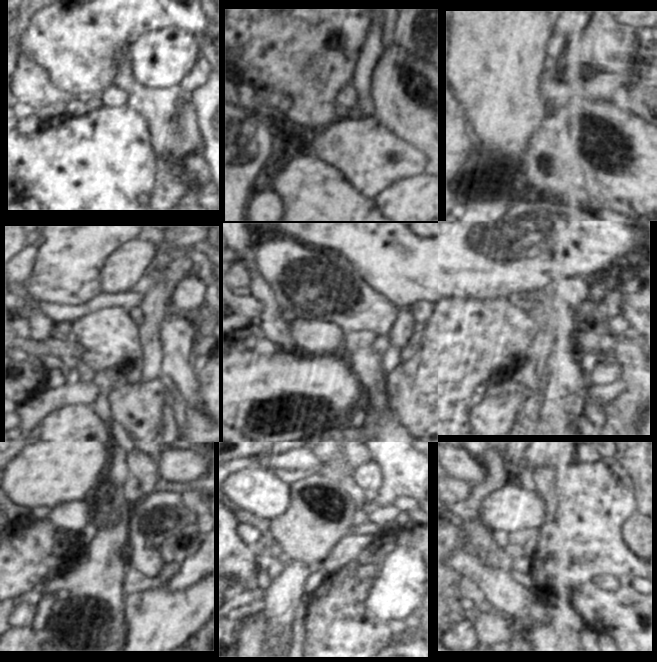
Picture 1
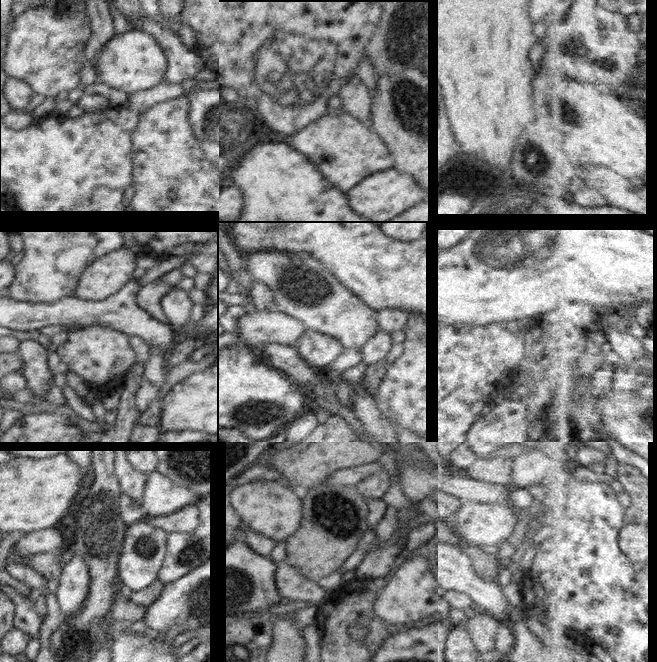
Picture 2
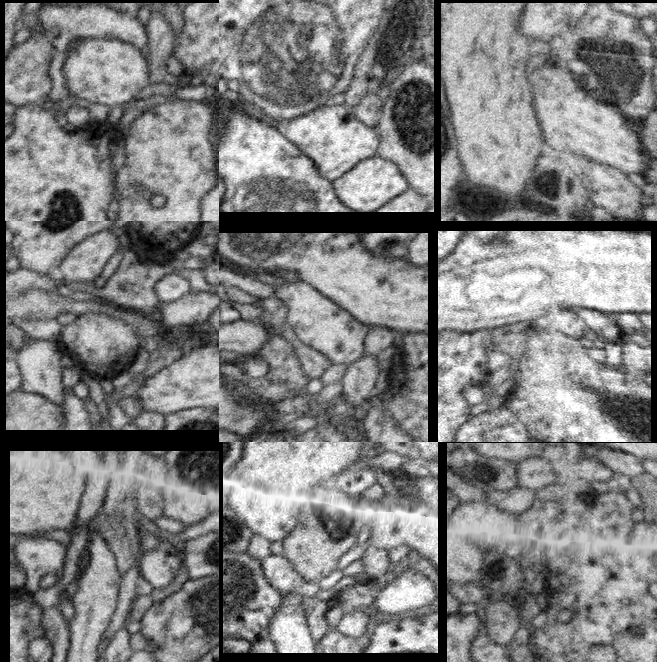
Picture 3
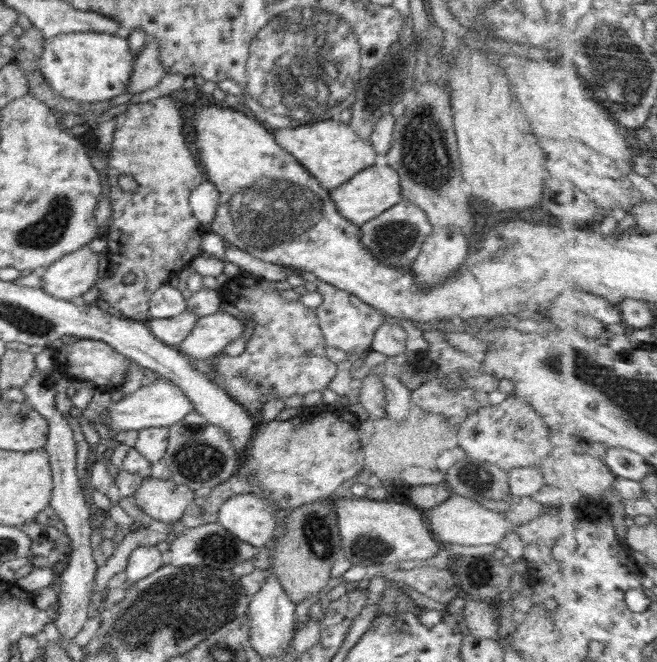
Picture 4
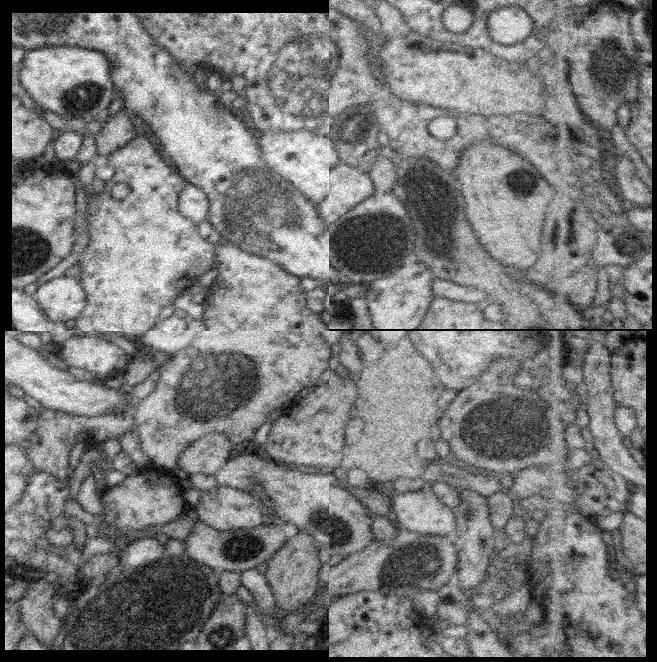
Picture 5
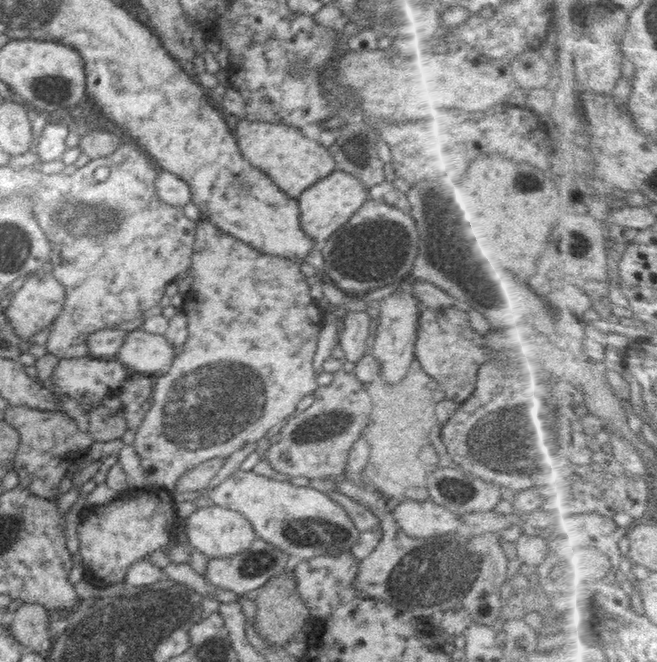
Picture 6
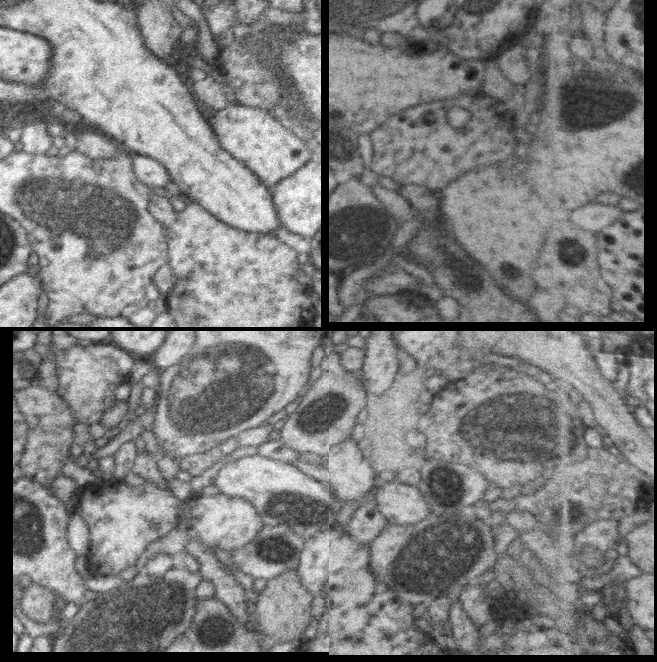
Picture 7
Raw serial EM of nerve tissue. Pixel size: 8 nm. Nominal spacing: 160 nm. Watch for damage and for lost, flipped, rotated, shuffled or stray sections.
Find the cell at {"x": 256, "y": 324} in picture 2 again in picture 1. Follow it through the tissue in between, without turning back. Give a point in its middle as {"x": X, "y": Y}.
{"x": 312, "y": 335}

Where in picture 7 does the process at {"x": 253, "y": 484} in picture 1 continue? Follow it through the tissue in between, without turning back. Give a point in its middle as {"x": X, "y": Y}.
{"x": 222, "y": 520}

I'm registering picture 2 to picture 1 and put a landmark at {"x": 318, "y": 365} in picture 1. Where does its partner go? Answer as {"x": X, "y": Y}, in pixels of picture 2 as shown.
{"x": 302, "y": 365}

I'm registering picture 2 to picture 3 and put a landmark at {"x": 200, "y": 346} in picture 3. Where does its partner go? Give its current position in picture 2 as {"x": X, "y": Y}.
{"x": 198, "y": 369}

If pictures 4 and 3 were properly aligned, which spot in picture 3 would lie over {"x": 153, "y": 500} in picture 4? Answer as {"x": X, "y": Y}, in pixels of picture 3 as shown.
{"x": 169, "y": 509}

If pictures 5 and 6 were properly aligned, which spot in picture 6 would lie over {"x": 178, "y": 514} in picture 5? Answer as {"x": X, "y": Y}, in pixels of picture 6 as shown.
{"x": 174, "y": 532}

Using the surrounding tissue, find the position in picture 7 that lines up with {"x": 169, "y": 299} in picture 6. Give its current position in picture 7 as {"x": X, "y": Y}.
{"x": 160, "y": 288}

